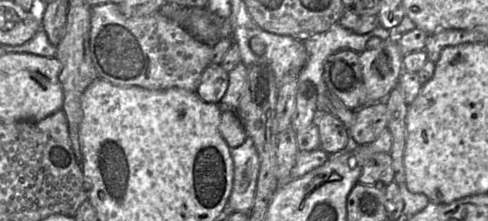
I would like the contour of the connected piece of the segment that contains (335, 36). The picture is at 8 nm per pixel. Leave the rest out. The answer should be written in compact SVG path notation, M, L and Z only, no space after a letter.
M339 23L333 24L327 31L316 34L304 40L307 60L298 80L312 82L317 90L317 110L328 111L326 103L326 86L323 80L324 63L328 56L340 50L353 50L362 53L367 42L378 37L382 41L391 38L391 31L379 26L367 34L357 34Z

